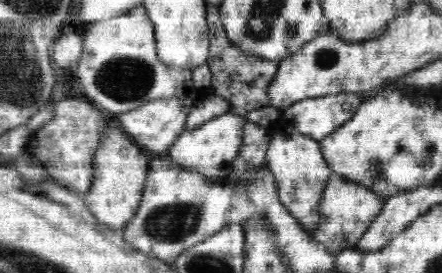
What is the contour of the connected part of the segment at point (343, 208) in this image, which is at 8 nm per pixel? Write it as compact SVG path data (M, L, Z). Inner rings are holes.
M332 173L326 187L324 187L320 205L318 205L318 212L320 212L324 222L321 222L316 229L311 231L312 238L324 244L326 250L334 255L338 255L345 249L354 248L370 227L370 223L382 211L384 201L386 201L384 196L376 194L370 188L360 186Z

